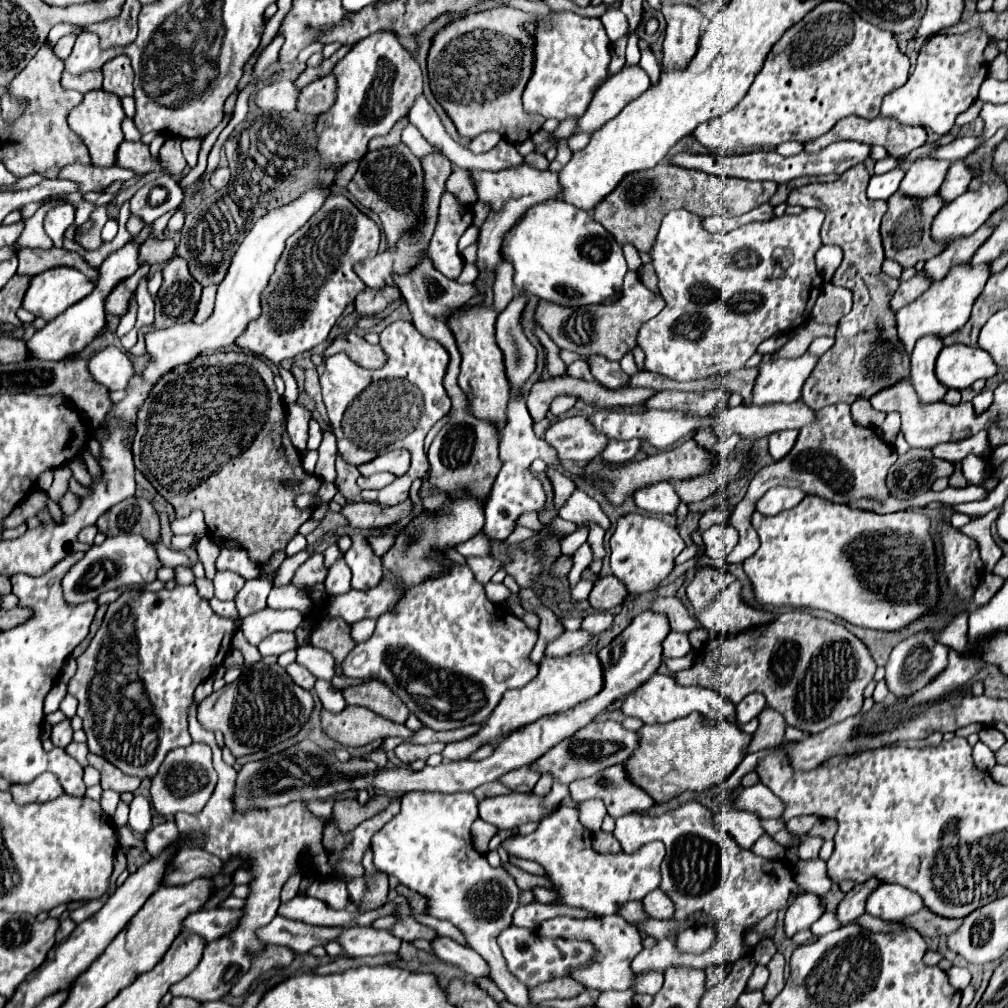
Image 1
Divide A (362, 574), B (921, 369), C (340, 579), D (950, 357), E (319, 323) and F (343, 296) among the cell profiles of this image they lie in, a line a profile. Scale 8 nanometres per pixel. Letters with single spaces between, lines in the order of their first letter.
A
B
C
D
E F

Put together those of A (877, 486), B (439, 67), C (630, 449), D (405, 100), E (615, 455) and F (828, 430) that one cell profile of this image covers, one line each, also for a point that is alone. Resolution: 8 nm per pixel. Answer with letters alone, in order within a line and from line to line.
A F
B
C E
D

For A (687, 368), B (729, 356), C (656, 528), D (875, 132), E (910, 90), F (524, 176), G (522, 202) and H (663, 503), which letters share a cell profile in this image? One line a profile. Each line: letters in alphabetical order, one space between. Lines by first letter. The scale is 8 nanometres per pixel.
A B
C
D
E
F G
H

